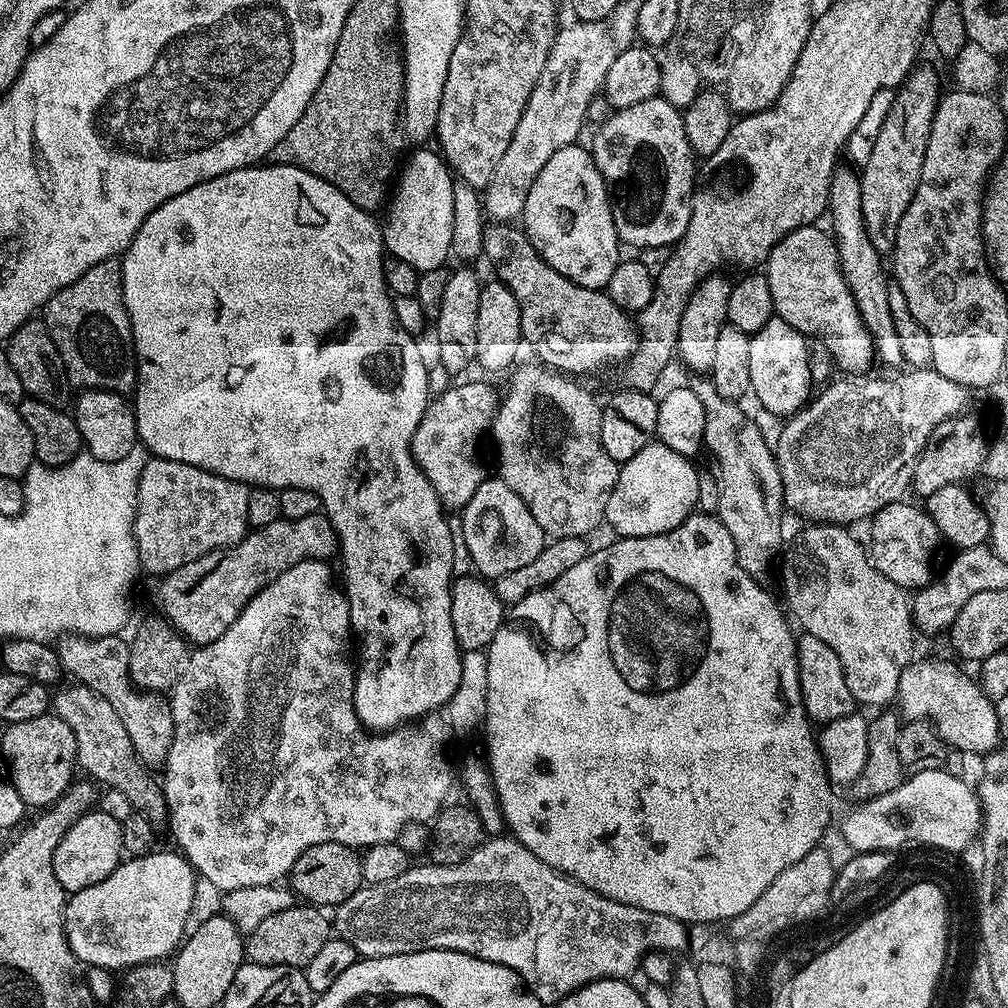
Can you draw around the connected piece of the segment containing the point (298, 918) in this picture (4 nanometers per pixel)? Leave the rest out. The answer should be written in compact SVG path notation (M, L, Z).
M307 902L293 903L291 908L282 910L279 914L263 920L257 928L247 933L244 941L244 955L247 963L258 966L290 966L303 970L326 946L326 942L333 935L329 917L323 916L319 907Z

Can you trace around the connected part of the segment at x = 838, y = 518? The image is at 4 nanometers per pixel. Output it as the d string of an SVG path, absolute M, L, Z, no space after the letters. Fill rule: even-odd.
M914 368L905 371L896 381L892 380L868 380L869 378L842 378L834 384L829 383L820 394L815 398L809 399L808 403L791 417L783 425L781 437L774 447L774 455L778 462L778 470L782 474L782 486L784 487L784 503L789 509L792 508L800 516L805 516L808 522L818 524L838 524L841 526L852 526L855 520L867 521L873 517L876 512L882 510L884 506L896 501L903 501L906 494L904 491L913 487L912 468L916 465L917 458L923 454L928 440L934 434L934 430L943 420L950 420L954 416L959 416L965 411L968 404L969 389L963 388L958 382L950 382L950 378L942 378L935 368Z

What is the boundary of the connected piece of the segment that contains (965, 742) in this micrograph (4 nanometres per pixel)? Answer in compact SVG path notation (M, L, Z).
M920 660L908 665L898 682L896 700L901 717L929 720L949 749L990 754L999 747L1002 737L995 703L985 695L975 679L963 676L952 664L940 660Z

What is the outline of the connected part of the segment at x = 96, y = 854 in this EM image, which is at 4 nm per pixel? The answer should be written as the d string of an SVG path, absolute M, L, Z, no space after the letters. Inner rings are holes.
M89 810L80 816L66 830L62 842L54 850L54 874L64 888L71 894L78 890L86 890L86 886L94 886L102 882L122 861L122 823L99 810Z

